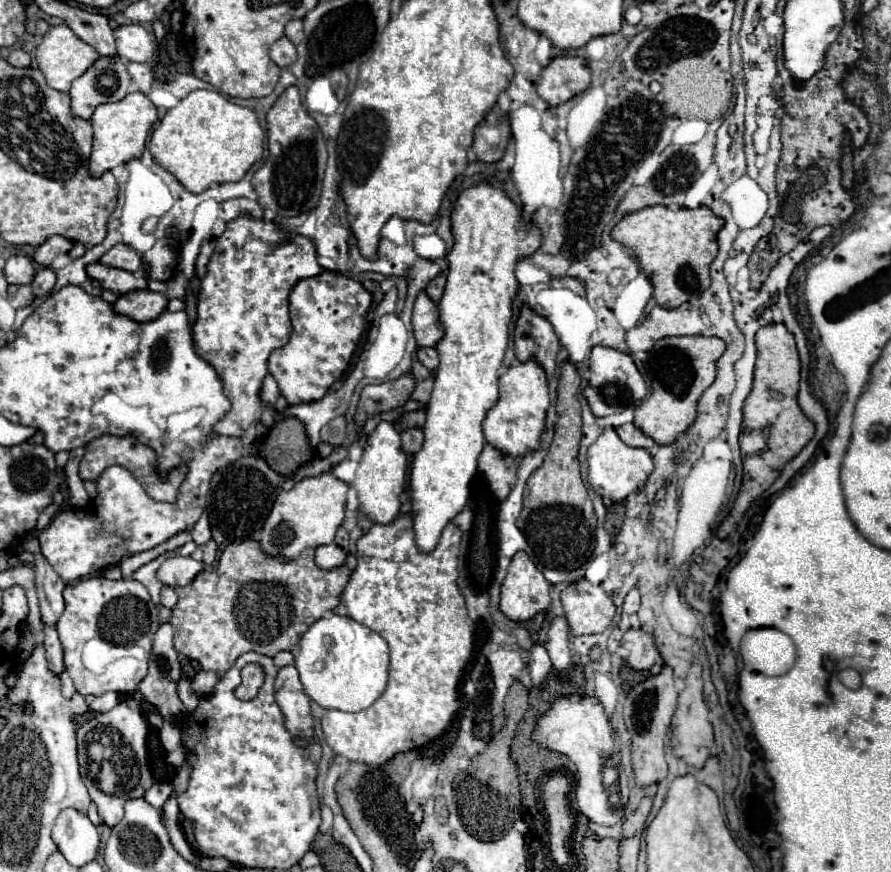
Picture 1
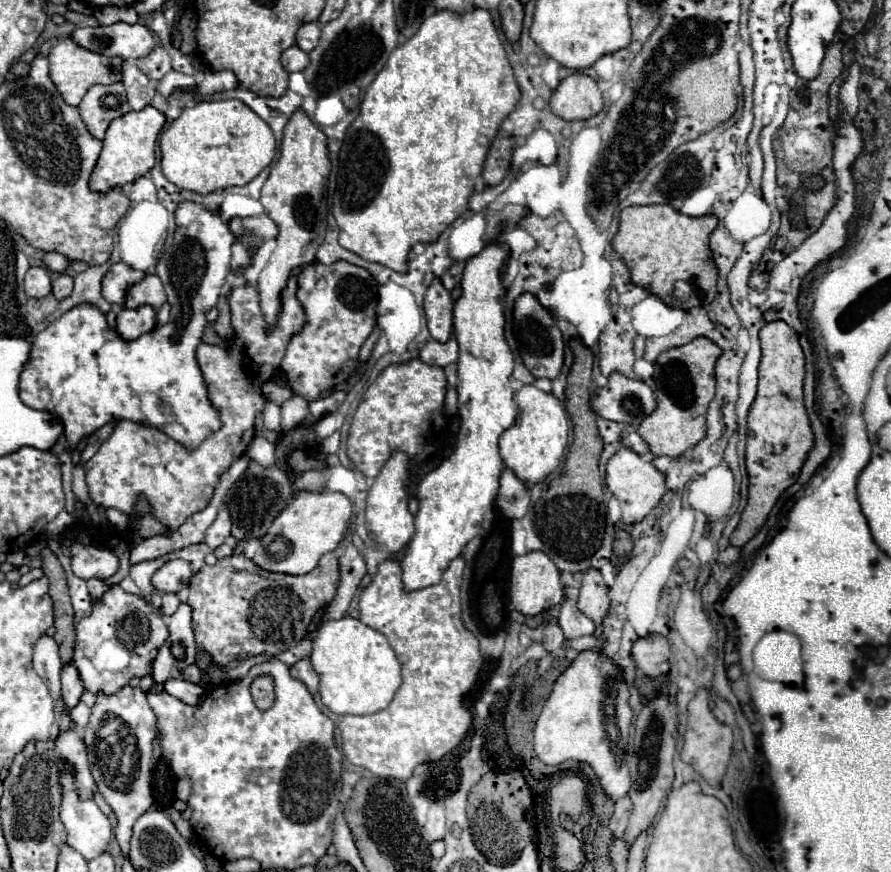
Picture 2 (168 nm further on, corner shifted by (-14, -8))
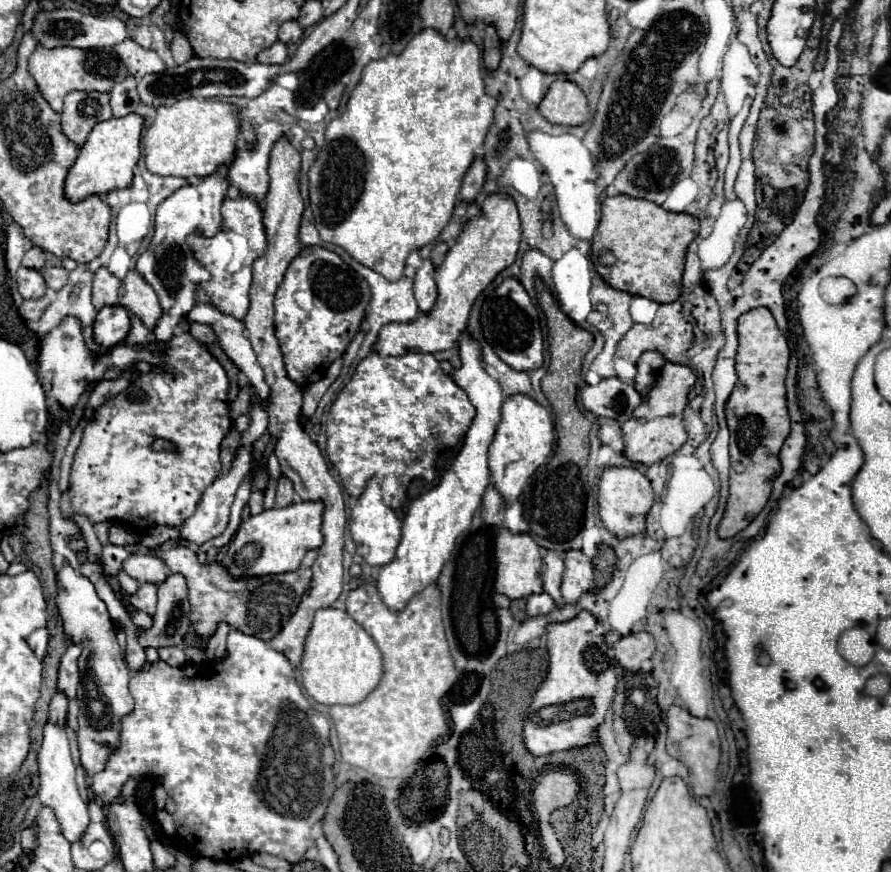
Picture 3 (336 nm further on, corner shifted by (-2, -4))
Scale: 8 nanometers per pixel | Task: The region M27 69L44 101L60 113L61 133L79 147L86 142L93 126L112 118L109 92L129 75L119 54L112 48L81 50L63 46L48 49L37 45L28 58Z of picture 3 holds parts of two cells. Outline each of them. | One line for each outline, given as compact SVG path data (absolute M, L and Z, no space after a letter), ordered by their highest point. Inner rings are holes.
M37 45L28 58L27 69L30 76L36 81L38 91L50 108L61 113L64 97L70 92L101 92L109 93L118 82L123 82L129 75L128 69L119 54L112 48L88 49L63 46L57 48L44 48Z
M70 92L64 97L60 117L61 133L70 142L81 147L93 126L112 118L109 93Z

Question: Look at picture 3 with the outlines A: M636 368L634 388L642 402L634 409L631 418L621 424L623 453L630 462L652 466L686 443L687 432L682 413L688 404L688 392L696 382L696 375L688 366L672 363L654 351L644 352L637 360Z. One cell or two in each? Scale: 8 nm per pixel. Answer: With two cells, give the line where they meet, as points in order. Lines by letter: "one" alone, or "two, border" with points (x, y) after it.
A: one

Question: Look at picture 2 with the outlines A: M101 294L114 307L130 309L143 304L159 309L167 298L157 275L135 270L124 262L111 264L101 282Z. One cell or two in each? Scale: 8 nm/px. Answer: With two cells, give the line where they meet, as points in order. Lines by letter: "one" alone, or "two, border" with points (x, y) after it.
A: two, border (147, 274), (140, 281), (132, 283), (125, 290), (122, 305)

